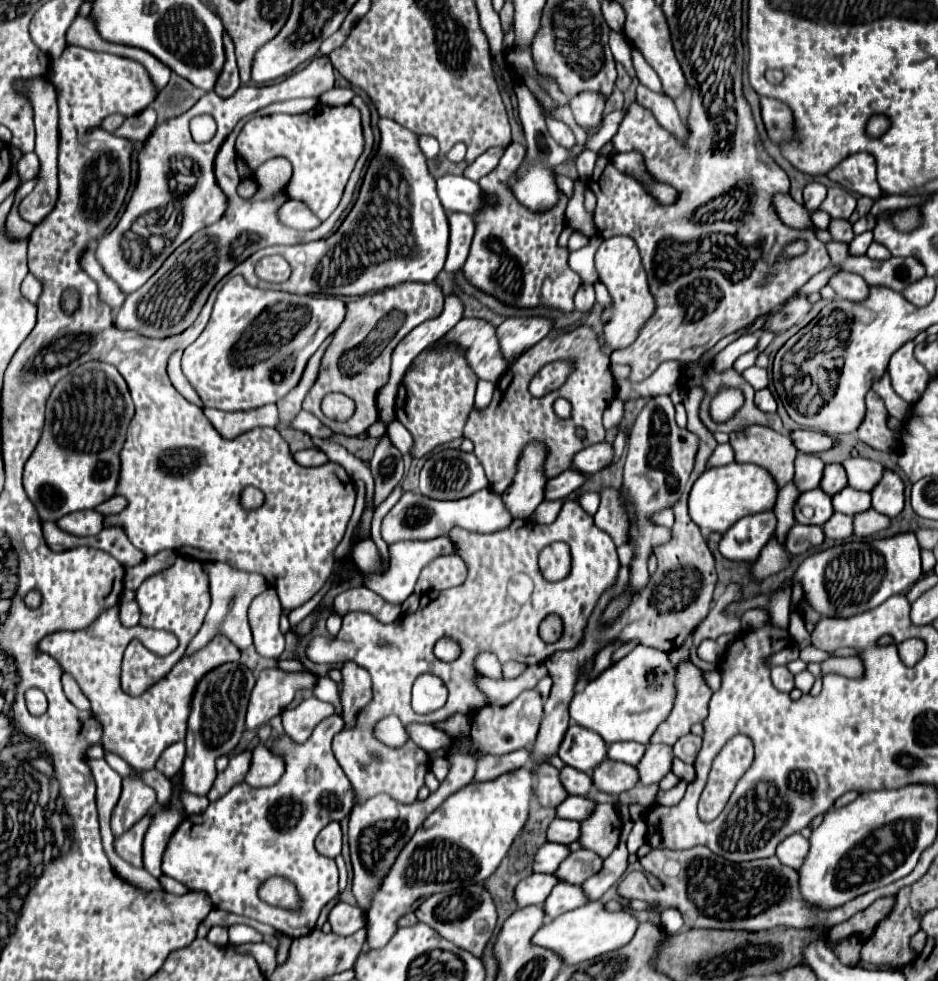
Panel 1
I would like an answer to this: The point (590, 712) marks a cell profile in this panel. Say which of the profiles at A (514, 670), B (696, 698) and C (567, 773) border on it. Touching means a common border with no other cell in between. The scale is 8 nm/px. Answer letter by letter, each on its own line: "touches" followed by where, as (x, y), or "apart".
A: apart
B: touches (671, 706)
C: apart

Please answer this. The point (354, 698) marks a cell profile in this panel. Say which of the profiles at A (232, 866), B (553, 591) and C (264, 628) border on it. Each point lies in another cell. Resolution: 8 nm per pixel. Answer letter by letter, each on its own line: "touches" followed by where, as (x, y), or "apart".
A: touches (342, 720)
B: touches (370, 677)
C: apart

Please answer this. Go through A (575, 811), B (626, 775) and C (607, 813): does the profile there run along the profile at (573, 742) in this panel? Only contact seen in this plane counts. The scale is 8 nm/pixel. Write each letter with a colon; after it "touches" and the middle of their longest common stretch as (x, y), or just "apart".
A: apart
B: touches (598, 765)
C: apart

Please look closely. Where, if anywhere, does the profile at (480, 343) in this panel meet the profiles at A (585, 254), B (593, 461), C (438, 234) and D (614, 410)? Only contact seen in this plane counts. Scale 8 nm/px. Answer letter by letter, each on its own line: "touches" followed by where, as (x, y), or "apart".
A: apart
B: apart
C: apart
D: apart

